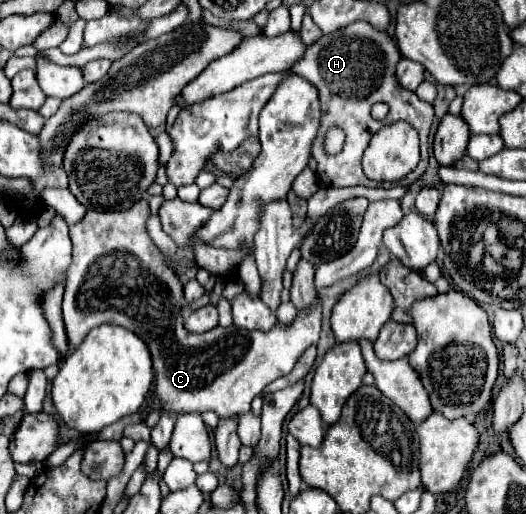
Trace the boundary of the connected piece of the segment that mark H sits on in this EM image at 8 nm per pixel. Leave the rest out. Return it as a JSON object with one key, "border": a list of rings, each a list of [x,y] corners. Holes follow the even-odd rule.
{"border":[[[356,21],[346,27],[336,29],[330,35],[322,35],[312,45],[306,47],[302,59],[292,65],[290,71],[296,75],[306,77],[320,95],[320,129],[312,143],[312,157],[318,161],[316,177],[322,187],[338,189],[338,187],[352,187],[352,185],[366,185],[366,187],[394,187],[394,185],[412,185],[428,167],[428,133],[434,119],[434,109],[430,103],[422,103],[414,91],[404,89],[394,71],[388,71],[388,63],[400,61],[400,51],[396,47],[396,41],[388,35],[388,31],[378,31],[366,21]],[[374,103],[386,103],[390,107],[388,115],[382,121],[372,119],[370,109]],[[390,119],[406,119],[410,125],[420,133],[420,163],[418,167],[402,177],[400,181],[392,183],[374,183],[366,179],[362,171],[362,151],[366,149],[366,143],[370,141],[370,135],[390,123]],[[332,125],[340,125],[346,131],[346,143],[344,149],[338,155],[326,155],[324,153],[324,135],[326,129]]]}

